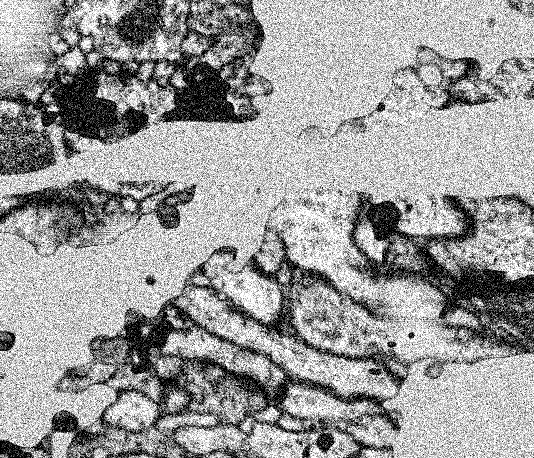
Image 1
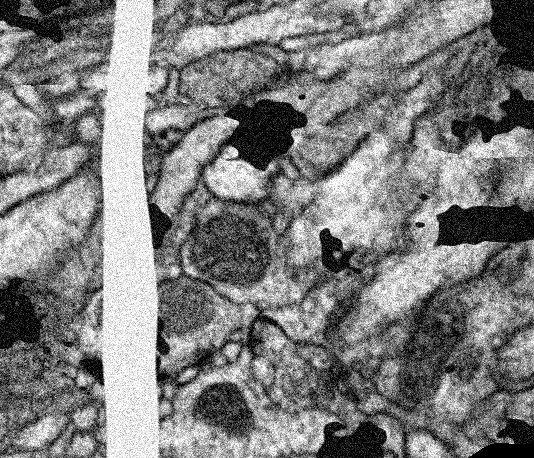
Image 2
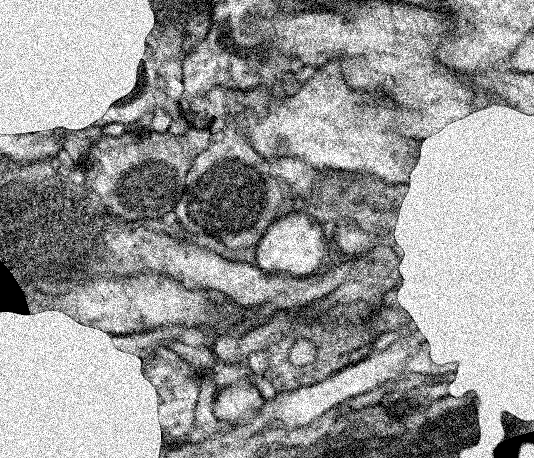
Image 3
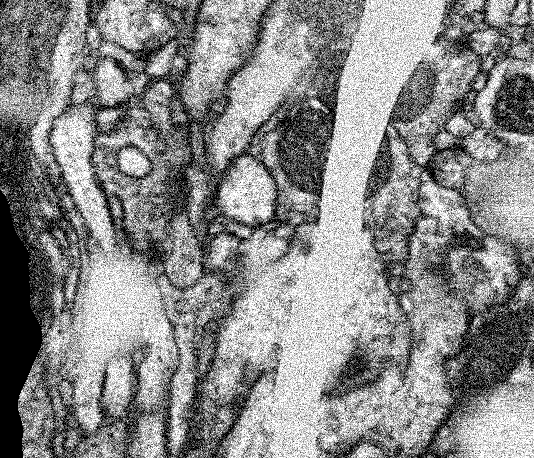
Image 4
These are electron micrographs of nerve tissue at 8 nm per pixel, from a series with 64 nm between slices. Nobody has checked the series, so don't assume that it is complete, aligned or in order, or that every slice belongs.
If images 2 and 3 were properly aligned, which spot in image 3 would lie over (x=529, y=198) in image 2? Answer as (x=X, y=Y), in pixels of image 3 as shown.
(x=453, y=30)

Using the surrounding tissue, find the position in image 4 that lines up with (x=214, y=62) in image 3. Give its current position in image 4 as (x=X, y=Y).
(x=445, y=220)

